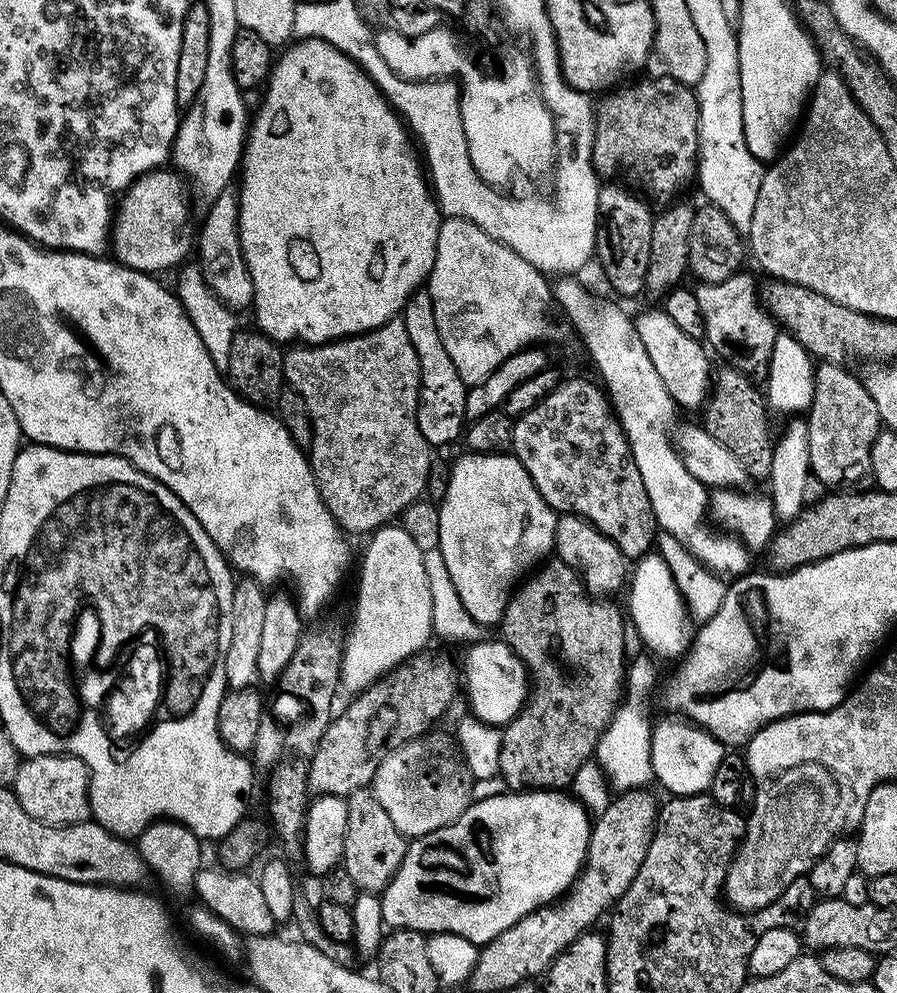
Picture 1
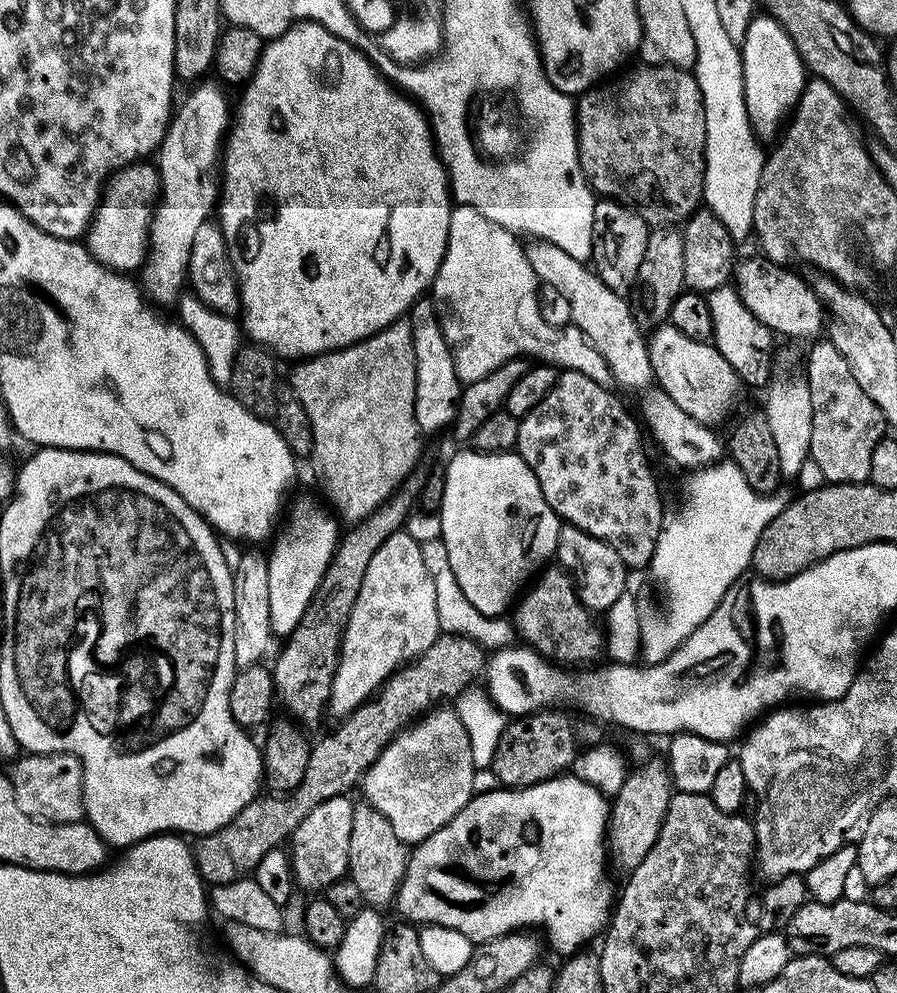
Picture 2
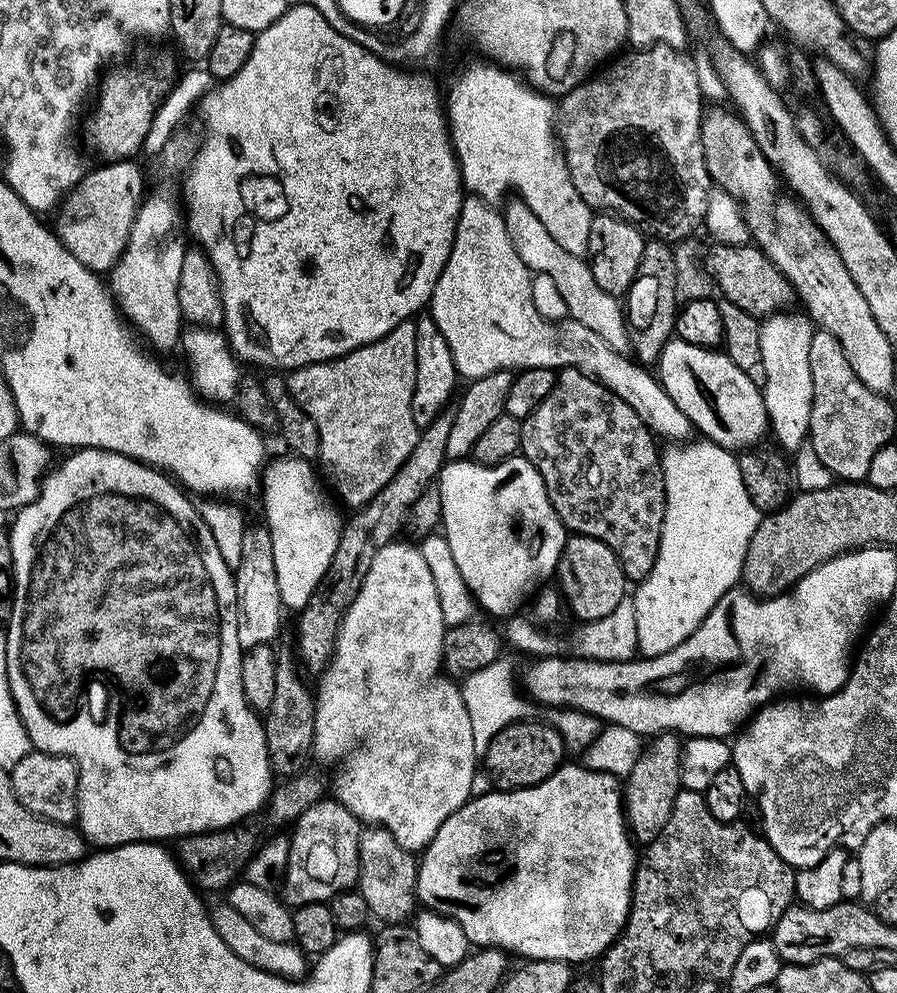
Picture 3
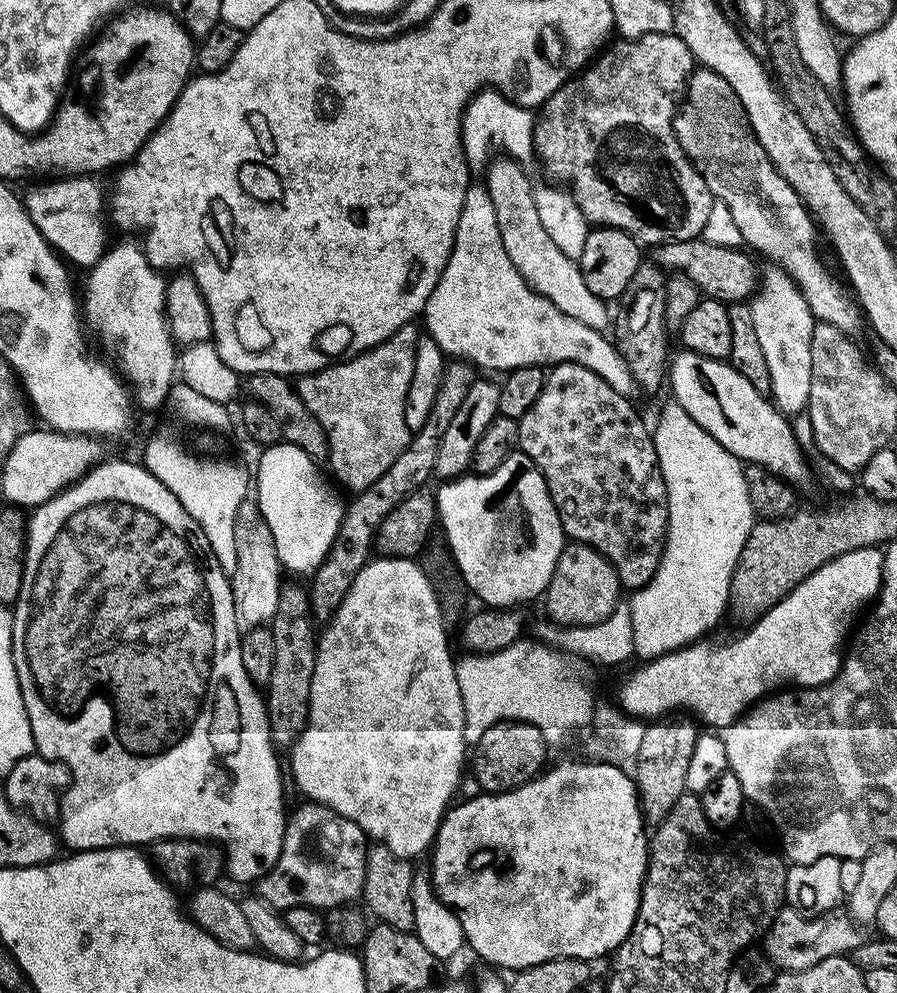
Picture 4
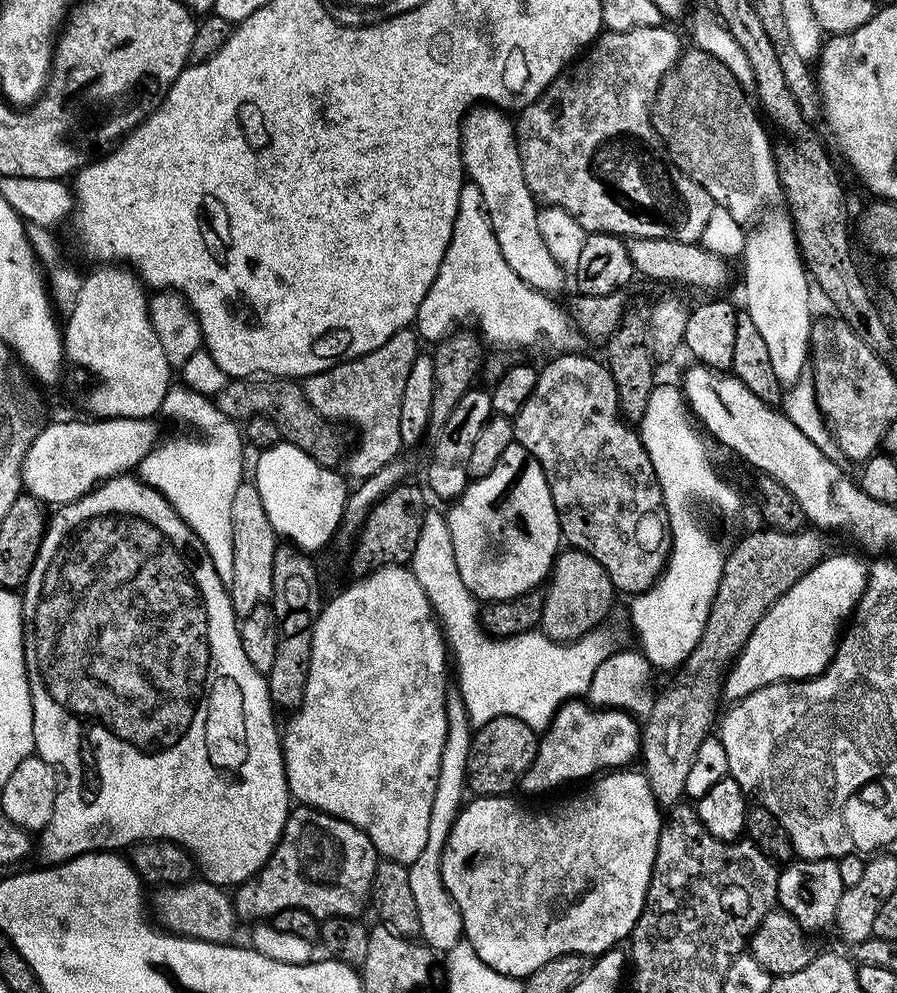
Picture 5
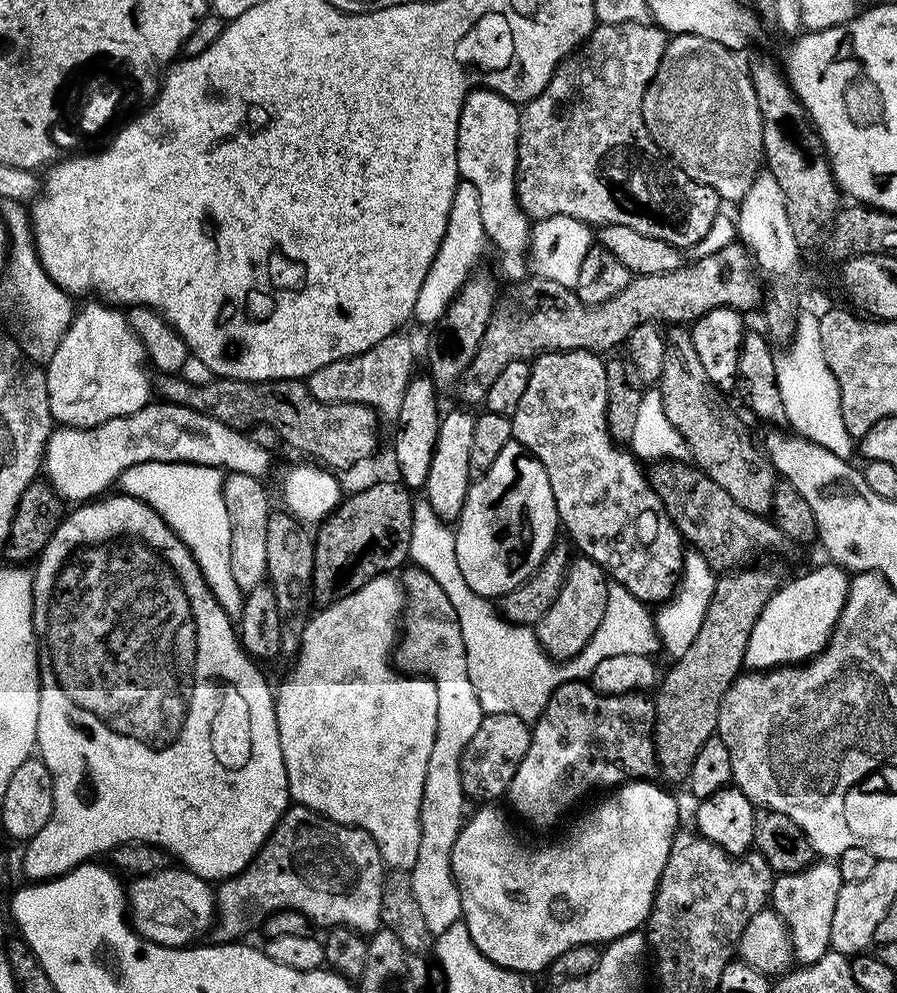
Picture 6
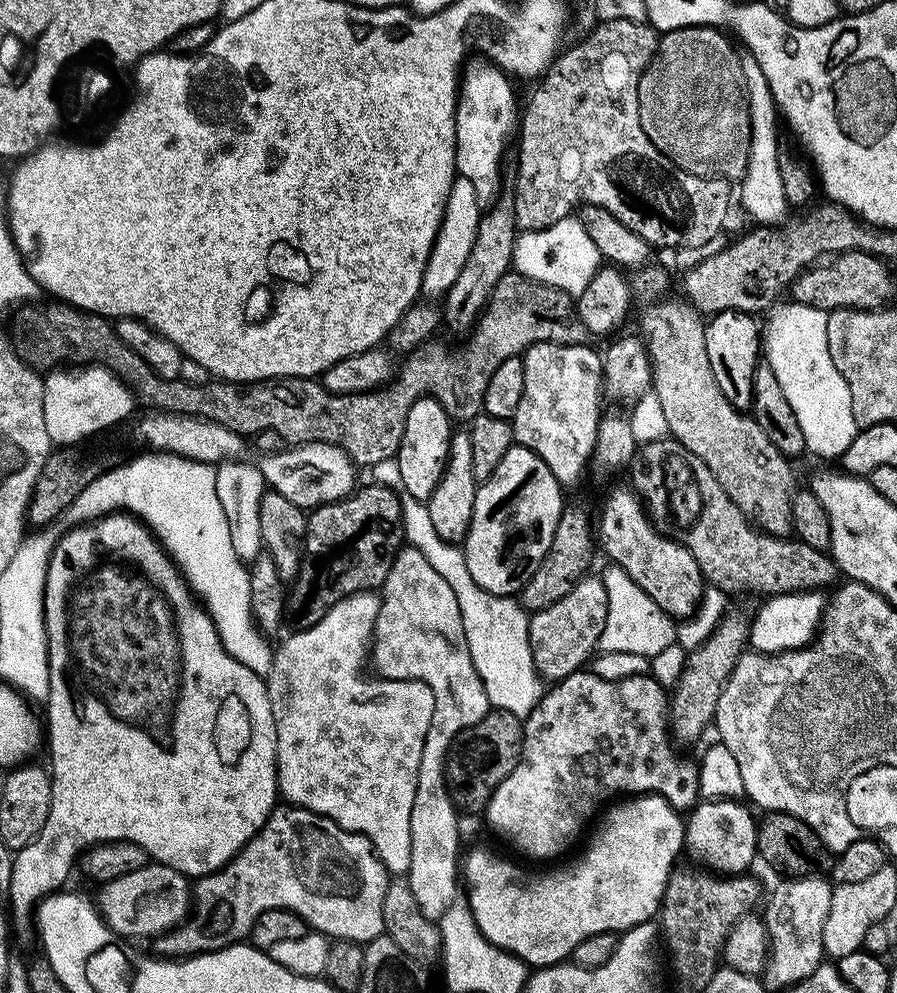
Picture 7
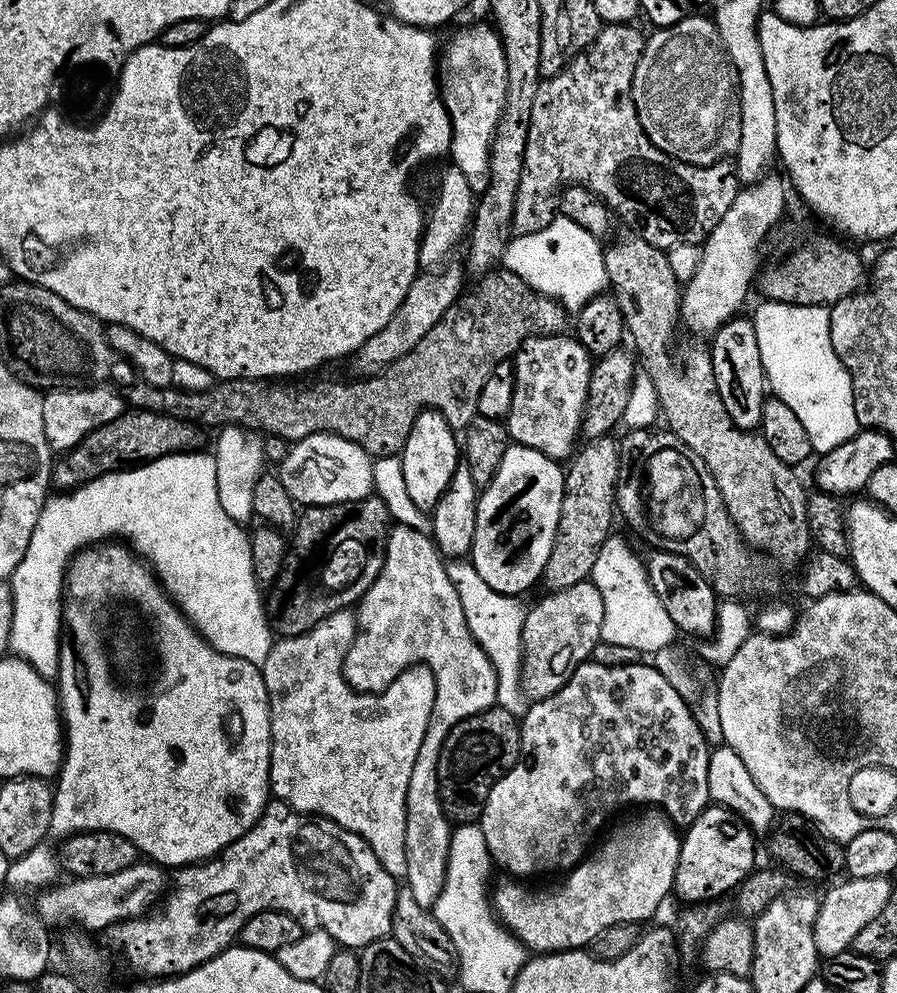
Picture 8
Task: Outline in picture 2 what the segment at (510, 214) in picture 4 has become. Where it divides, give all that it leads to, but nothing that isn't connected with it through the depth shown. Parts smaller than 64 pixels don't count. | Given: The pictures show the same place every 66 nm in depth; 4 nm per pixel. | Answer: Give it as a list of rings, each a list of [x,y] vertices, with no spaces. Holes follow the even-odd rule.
[[[544,240],[529,243],[528,261],[541,285],[549,284],[568,303],[571,323],[582,330],[585,338],[596,347],[598,354],[612,372],[612,379],[624,388],[644,390],[653,383],[652,363],[648,353],[648,340],[640,333],[632,308],[625,297],[614,294],[606,282],[597,276],[585,261],[570,258],[564,250]]]

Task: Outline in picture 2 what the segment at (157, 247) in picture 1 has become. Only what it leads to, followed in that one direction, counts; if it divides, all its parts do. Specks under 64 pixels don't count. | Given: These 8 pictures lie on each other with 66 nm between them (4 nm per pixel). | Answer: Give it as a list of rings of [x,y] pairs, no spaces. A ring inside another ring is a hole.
[[[152,162],[127,164],[109,177],[84,236],[85,247],[96,261],[125,274],[141,269],[147,259],[148,228],[160,193],[157,165],[148,163]]]

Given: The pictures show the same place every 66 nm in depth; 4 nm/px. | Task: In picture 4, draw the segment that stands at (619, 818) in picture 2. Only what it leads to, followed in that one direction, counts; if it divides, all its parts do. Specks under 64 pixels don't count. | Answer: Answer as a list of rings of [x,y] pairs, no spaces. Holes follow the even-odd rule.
[[[672,718],[667,722],[652,722],[645,727],[642,746],[639,747],[634,765],[636,791],[640,794],[640,806],[644,810],[645,821],[664,820],[666,814],[670,814],[674,802],[678,802],[678,798],[682,798],[682,794],[686,790],[686,770],[690,767],[690,757],[694,755],[694,746],[698,735],[698,728],[695,727],[697,728],[697,725],[688,718]]]

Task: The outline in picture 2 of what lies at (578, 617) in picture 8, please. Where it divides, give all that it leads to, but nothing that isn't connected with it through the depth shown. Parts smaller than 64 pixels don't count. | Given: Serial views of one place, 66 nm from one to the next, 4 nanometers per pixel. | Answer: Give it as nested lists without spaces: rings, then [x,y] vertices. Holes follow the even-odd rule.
[[[564,524],[558,534],[555,559],[559,567],[563,568],[572,577],[582,606],[586,606],[593,614],[607,613],[614,602],[629,587],[628,576],[630,570],[622,562],[618,550],[590,534],[586,530],[578,530],[573,524]]]

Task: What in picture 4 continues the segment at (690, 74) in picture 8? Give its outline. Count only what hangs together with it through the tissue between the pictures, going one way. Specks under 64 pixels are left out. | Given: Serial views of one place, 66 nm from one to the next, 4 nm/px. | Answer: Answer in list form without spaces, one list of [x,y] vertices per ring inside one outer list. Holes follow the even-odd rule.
[[[697,67],[689,75],[682,103],[672,119],[672,128],[682,150],[688,155],[688,161],[696,167],[698,174],[702,174],[713,197],[729,208],[743,243],[753,253],[762,252],[769,256],[775,267],[784,270],[799,286],[819,323],[829,324],[855,337],[860,322],[862,326],[860,305],[845,281],[824,265],[820,248],[816,245],[818,228],[812,213],[805,208],[790,182],[778,174],[766,150],[762,150],[746,118],[746,110],[742,110],[742,102],[738,102],[738,94],[730,90],[726,78],[714,74],[709,68]]]

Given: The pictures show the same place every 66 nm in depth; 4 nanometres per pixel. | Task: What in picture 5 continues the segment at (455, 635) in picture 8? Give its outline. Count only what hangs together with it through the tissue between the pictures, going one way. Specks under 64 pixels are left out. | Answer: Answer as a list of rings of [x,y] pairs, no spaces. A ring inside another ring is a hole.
[[[459,695],[448,697],[448,733],[446,746],[442,746],[442,766],[438,770],[438,786],[434,790],[434,802],[430,806],[430,830],[426,834],[426,846],[422,854],[407,865],[410,874],[410,890],[414,893],[414,902],[418,905],[419,939],[437,953],[447,953],[455,944],[461,943],[464,936],[464,923],[458,906],[450,898],[442,882],[442,850],[446,838],[456,821],[462,805],[465,803],[466,777],[468,774],[468,751],[474,735],[473,725],[468,719],[468,711]]]

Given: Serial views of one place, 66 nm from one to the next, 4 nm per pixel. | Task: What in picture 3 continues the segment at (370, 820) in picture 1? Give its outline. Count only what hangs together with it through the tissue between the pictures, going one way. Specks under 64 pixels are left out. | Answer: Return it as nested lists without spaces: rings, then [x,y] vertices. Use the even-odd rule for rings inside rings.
[[[361,827],[358,838],[360,878],[358,891],[366,898],[366,906],[373,917],[385,925],[402,924],[413,919],[418,908],[416,899],[417,853],[407,852],[385,828]]]

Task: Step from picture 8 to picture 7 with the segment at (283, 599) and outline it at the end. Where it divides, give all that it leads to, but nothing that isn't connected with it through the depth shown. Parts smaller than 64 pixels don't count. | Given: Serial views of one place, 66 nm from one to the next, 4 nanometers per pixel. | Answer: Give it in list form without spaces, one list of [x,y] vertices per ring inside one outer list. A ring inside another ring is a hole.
[[[375,482],[369,485],[343,500],[332,500],[307,513],[302,562],[286,596],[286,612],[297,629],[314,626],[347,596],[379,589],[386,574],[390,574],[390,566],[394,566],[394,558],[405,547],[397,489]]]

